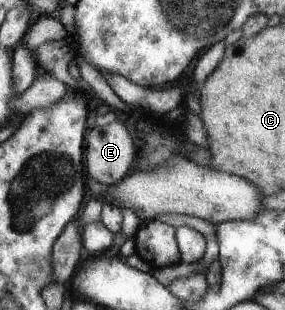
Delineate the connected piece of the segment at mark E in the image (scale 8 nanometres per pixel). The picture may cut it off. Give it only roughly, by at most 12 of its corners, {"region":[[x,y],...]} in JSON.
{"region":[[122,122],[92,128],[86,170],[119,183],[136,148]]}

